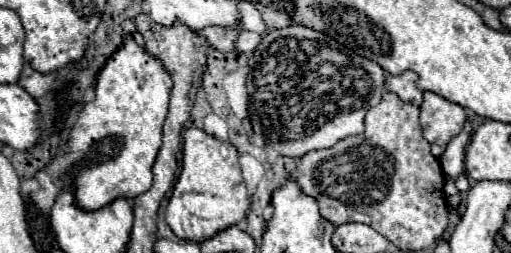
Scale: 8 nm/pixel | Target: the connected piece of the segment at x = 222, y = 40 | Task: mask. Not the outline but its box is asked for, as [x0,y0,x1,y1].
[199,23,241,53]

